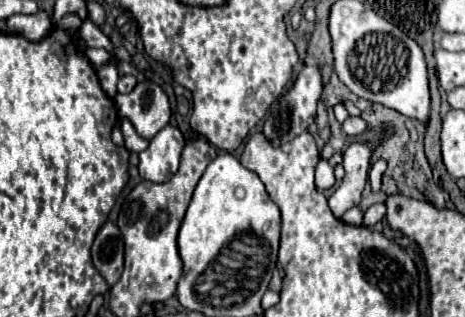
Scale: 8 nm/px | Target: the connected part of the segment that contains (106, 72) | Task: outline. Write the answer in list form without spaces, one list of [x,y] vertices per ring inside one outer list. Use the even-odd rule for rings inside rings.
[[[107,64],[107,66],[99,68],[97,74],[99,74],[99,84],[103,86],[103,92],[105,92],[109,98],[113,98],[113,96],[117,94],[115,86],[117,86],[117,80],[119,80],[119,76],[117,76],[117,66],[115,66],[115,64]]]

